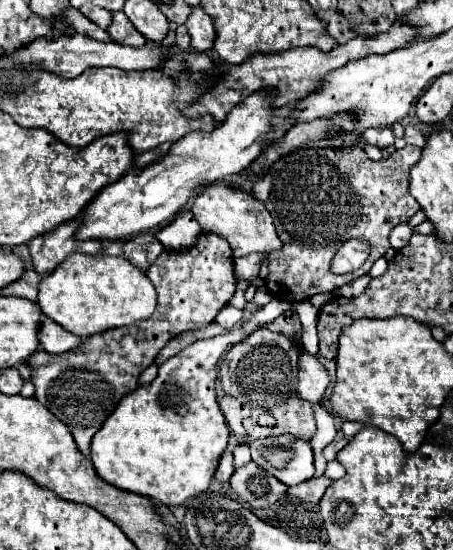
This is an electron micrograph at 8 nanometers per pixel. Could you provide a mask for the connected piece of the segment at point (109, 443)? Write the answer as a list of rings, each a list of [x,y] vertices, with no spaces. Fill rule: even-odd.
[[[274,298],[264,308],[256,310],[254,316],[242,328],[236,328],[224,336],[198,340],[198,342],[190,344],[188,348],[184,348],[180,354],[166,360],[158,368],[158,376],[154,378],[154,382],[150,382],[146,386],[138,386],[134,392],[124,396],[124,400],[116,406],[116,410],[110,414],[110,418],[102,424],[102,428],[92,438],[90,460],[92,460],[98,476],[116,488],[160,500],[166,506],[180,506],[180,504],[186,504],[188,500],[204,494],[210,486],[210,480],[212,480],[216,468],[218,468],[220,456],[226,452],[228,434],[230,434],[224,414],[218,406],[216,362],[228,346],[232,346],[234,342],[240,342],[242,338],[252,334],[260,324],[276,320],[278,316],[282,316],[286,312],[288,306],[290,306],[288,300]]]

